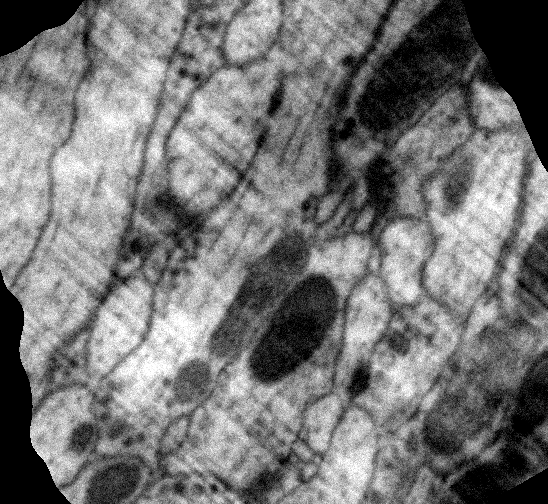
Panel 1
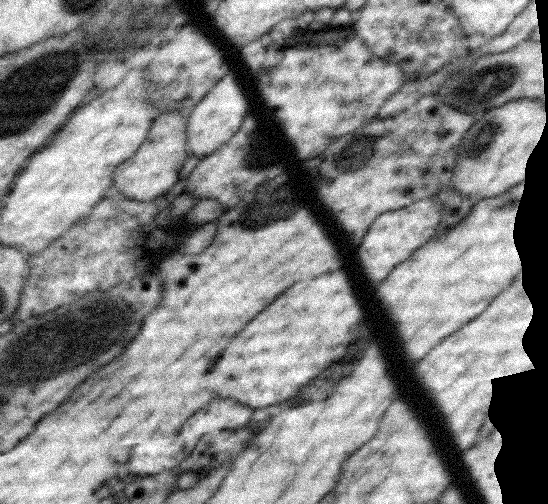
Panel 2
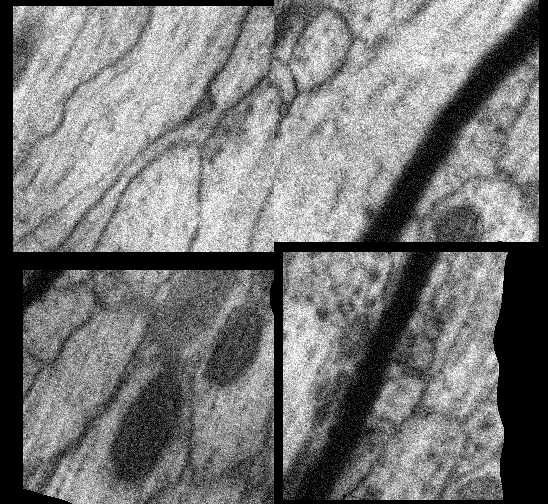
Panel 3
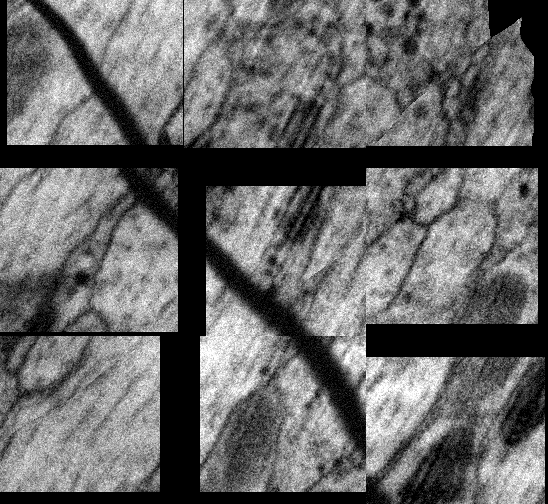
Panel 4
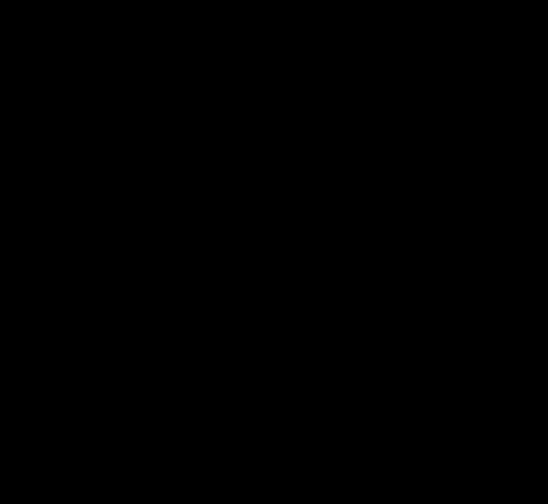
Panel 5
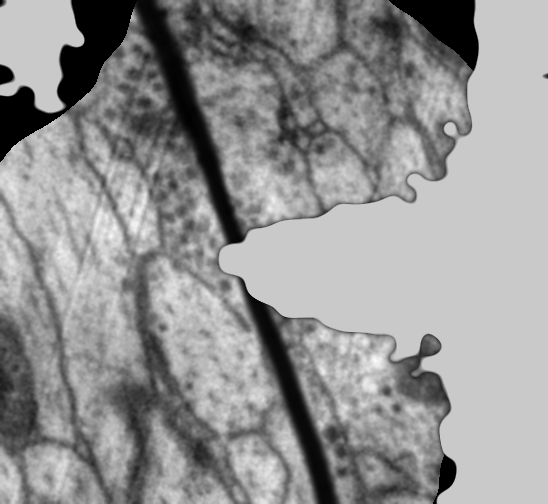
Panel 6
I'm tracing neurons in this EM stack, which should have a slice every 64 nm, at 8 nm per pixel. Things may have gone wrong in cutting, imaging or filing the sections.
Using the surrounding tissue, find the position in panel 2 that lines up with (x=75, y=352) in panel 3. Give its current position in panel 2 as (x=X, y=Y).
(x=123, y=144)

